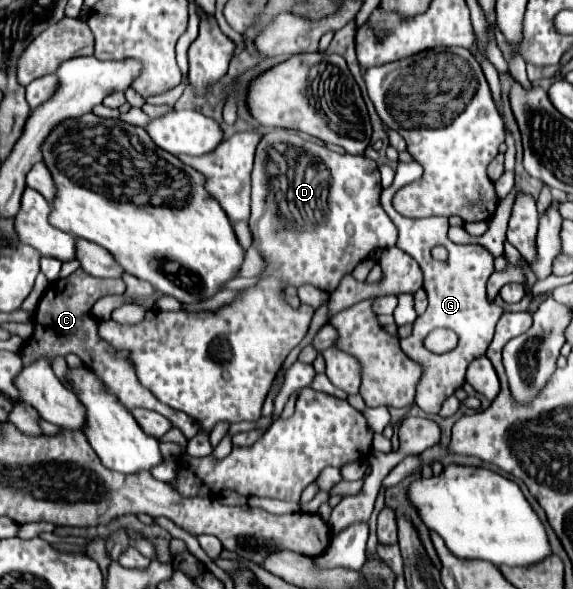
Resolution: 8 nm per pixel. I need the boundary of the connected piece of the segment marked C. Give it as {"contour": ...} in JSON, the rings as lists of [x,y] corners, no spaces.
{"contour":[[[81,268],[75,270],[71,276],[57,280],[53,284],[49,284],[49,288],[45,290],[37,312],[35,312],[35,332],[33,336],[23,344],[23,348],[19,350],[19,354],[23,356],[23,364],[29,364],[31,360],[37,360],[41,356],[67,356],[67,354],[77,354],[81,358],[81,362],[93,370],[107,386],[109,390],[113,390],[113,394],[117,394],[117,398],[129,408],[147,408],[147,410],[155,410],[159,414],[163,414],[165,418],[171,420],[171,424],[175,428],[179,428],[187,438],[193,438],[197,434],[197,422],[193,418],[189,418],[185,412],[173,410],[165,404],[161,404],[147,388],[139,386],[139,380],[135,376],[135,370],[131,366],[131,362],[123,356],[117,356],[117,352],[97,336],[97,320],[93,320],[91,316],[91,306],[101,298],[101,296],[109,296],[109,294],[123,294],[123,280],[119,278],[93,278],[87,272],[83,272]]]}

